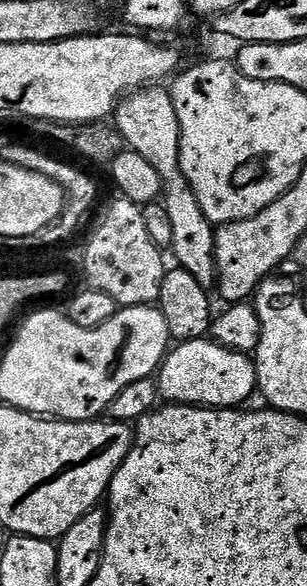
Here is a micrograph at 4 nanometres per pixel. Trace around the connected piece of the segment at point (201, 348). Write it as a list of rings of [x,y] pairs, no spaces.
[[[213,339],[184,341],[175,344],[162,360],[156,380],[158,396],[171,405],[201,405],[204,409],[232,409],[245,406],[250,396],[255,396],[258,388],[258,372],[254,370],[253,360],[245,353],[237,353],[228,347],[219,345]]]

